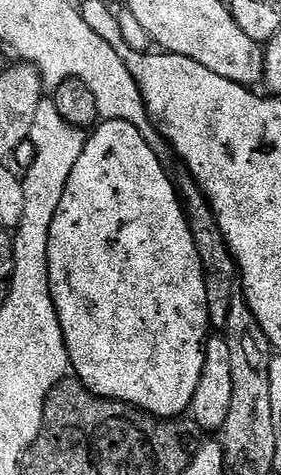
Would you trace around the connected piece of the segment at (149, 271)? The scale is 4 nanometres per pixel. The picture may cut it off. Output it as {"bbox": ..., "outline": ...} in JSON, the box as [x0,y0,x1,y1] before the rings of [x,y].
{"bbox":[47,120,211,419],"outline":[[[102,120],[92,130],[91,136],[83,147],[83,155],[79,155],[79,163],[75,163],[75,171],[71,171],[71,179],[67,179],[67,187],[63,191],[63,199],[59,199],[55,219],[51,219],[47,247],[49,286],[55,311],[59,315],[59,323],[63,327],[63,339],[76,380],[83,382],[96,397],[122,401],[162,419],[177,419],[190,412],[195,399],[195,387],[199,387],[199,379],[203,375],[205,343],[211,333],[209,330],[211,320],[207,289],[204,286],[204,265],[200,262],[199,253],[196,251],[195,239],[192,237],[185,206],[182,205],[174,178],[169,178],[168,171],[161,166],[161,161],[157,158],[153,147],[150,141],[143,139],[143,135],[134,125],[126,121]]]}

